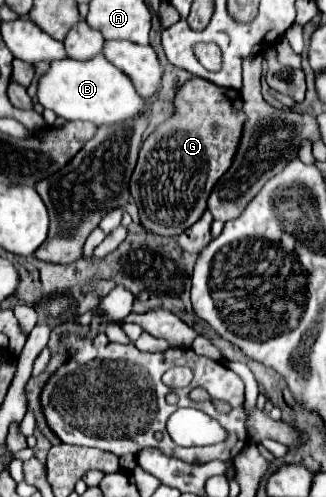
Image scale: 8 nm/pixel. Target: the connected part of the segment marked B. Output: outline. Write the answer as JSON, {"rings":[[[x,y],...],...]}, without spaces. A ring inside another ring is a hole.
{"rings":[[[103,54],[91,60],[55,60],[37,82],[37,100],[65,120],[89,120],[97,126],[117,124],[145,110],[145,100],[135,92],[131,80],[119,72]]]}

